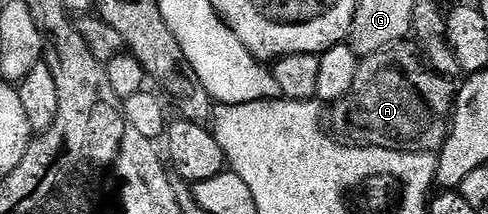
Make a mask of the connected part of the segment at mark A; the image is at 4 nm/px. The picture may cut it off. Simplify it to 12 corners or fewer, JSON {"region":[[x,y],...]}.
{"region":[[398,41],[360,60],[334,132],[435,153],[456,92]]}

